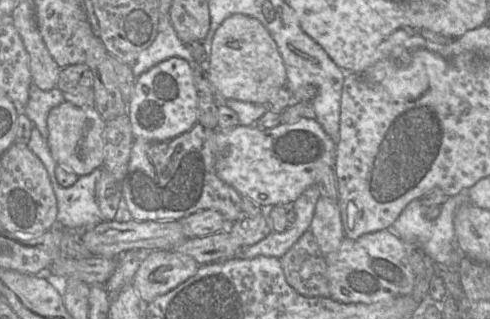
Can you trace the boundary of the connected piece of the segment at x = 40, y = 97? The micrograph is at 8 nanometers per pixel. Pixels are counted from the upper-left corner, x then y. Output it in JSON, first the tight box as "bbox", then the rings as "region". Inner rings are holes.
{"bbox":[19,81,65,139],"region":[[[32,81],[29,88],[29,100],[19,114],[28,116],[34,126],[39,130],[42,137],[48,139],[47,117],[49,112],[56,106],[65,102],[63,92],[58,88],[43,91]]]}

